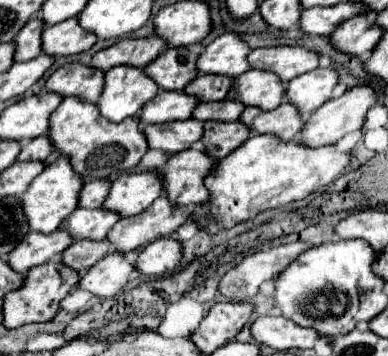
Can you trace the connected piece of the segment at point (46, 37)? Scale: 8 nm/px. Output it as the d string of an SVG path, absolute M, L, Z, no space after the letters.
M77 18L47 26L43 30L43 52L51 56L69 56L89 50L97 42L97 36L81 28Z

